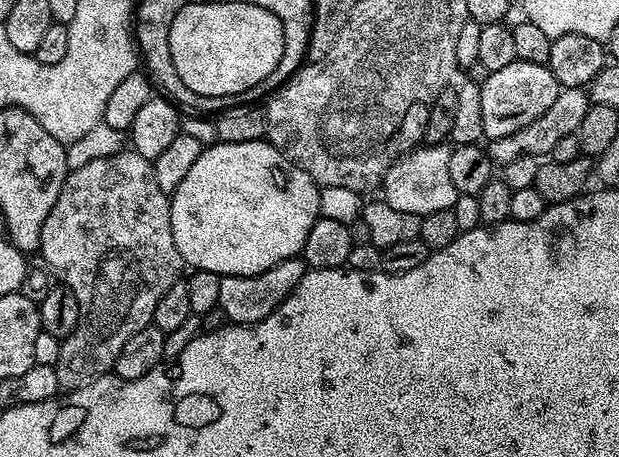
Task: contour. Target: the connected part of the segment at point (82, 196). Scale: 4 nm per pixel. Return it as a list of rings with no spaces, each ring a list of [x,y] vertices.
[[[125,148],[121,153],[107,156],[105,159],[92,160],[91,163],[84,164],[83,168],[70,170],[68,176],[65,177],[65,183],[59,192],[59,200],[55,200],[55,208],[51,208],[51,212],[47,212],[47,220],[43,220],[39,251],[40,257],[45,258],[53,270],[54,279],[60,285],[71,288],[71,292],[75,292],[75,300],[79,300],[79,324],[75,328],[75,332],[71,332],[71,336],[63,339],[59,360],[56,364],[62,391],[78,390],[91,384],[97,378],[106,377],[112,371],[115,356],[119,356],[123,344],[127,344],[127,340],[131,340],[131,336],[135,336],[135,332],[139,332],[139,328],[147,328],[151,325],[155,316],[155,308],[159,304],[159,299],[163,297],[163,292],[167,292],[167,288],[171,288],[171,284],[175,284],[182,277],[183,263],[179,256],[179,248],[175,248],[175,236],[171,232],[169,200],[170,195],[165,194],[163,188],[159,188],[159,183],[155,181],[152,161],[139,156],[132,148]]]

